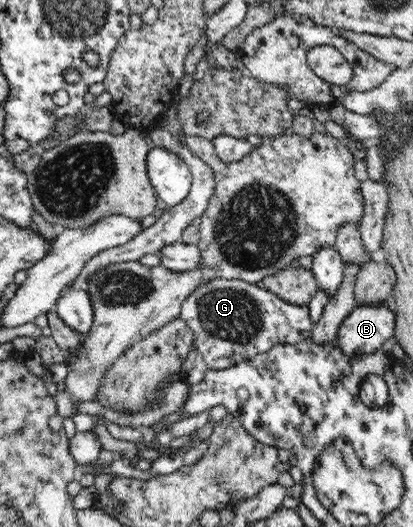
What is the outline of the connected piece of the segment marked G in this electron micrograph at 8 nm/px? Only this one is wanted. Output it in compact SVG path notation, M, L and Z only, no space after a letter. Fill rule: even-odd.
M213 279L196 286L181 305L181 319L194 332L194 345L209 370L228 369L266 353L278 344L294 345L311 337L314 327L308 305L294 305L282 301L275 293L240 279Z

